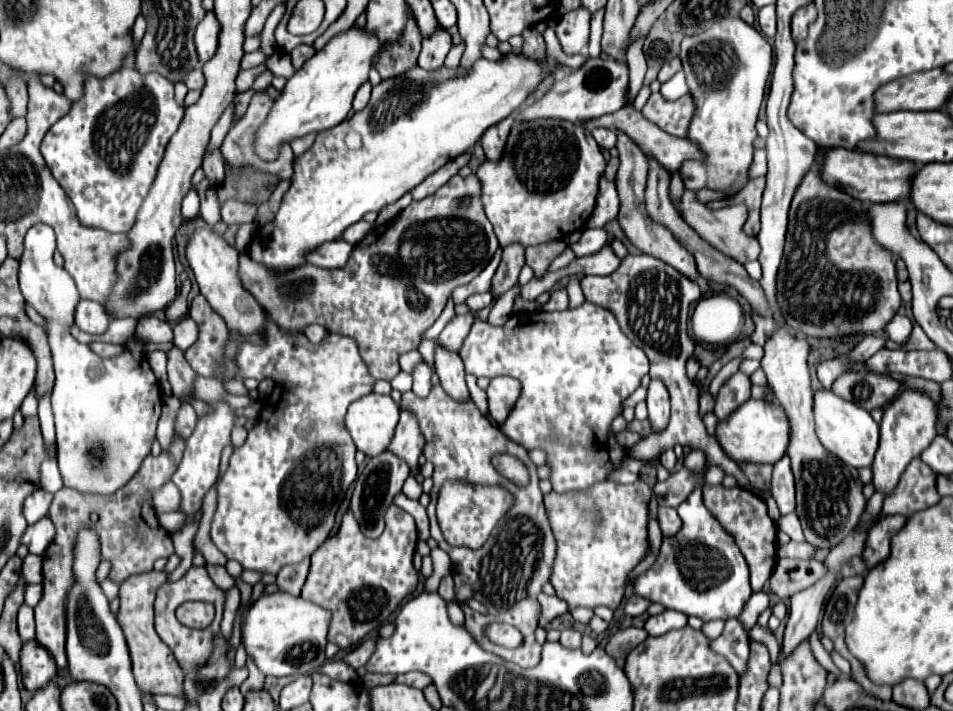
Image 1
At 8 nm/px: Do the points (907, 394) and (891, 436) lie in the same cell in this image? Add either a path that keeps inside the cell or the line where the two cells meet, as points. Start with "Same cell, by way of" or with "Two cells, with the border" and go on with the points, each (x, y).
Same cell, by way of (886, 424)

